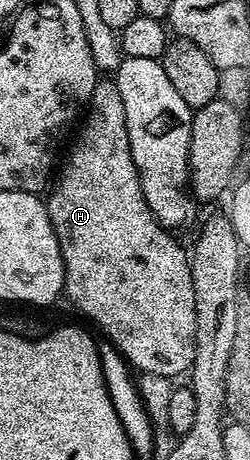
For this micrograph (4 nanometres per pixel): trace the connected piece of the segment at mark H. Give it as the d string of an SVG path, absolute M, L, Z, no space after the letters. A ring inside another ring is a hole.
M114 80L96 85L82 122L83 131L63 166L63 175L54 183L51 198L46 199L47 215L63 257L65 298L108 334L104 335L111 345L139 374L178 379L178 374L186 375L195 363L195 297L188 251L183 251L171 235L174 233L155 219L145 200L133 164L125 104L121 104Z

